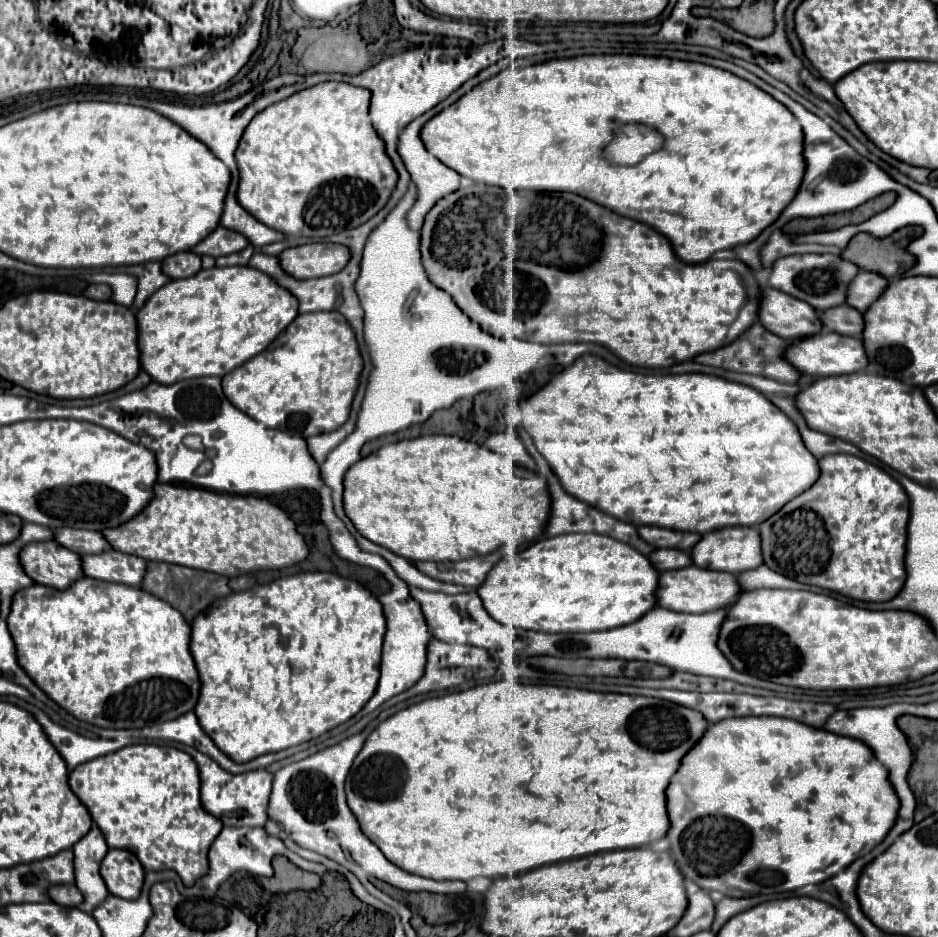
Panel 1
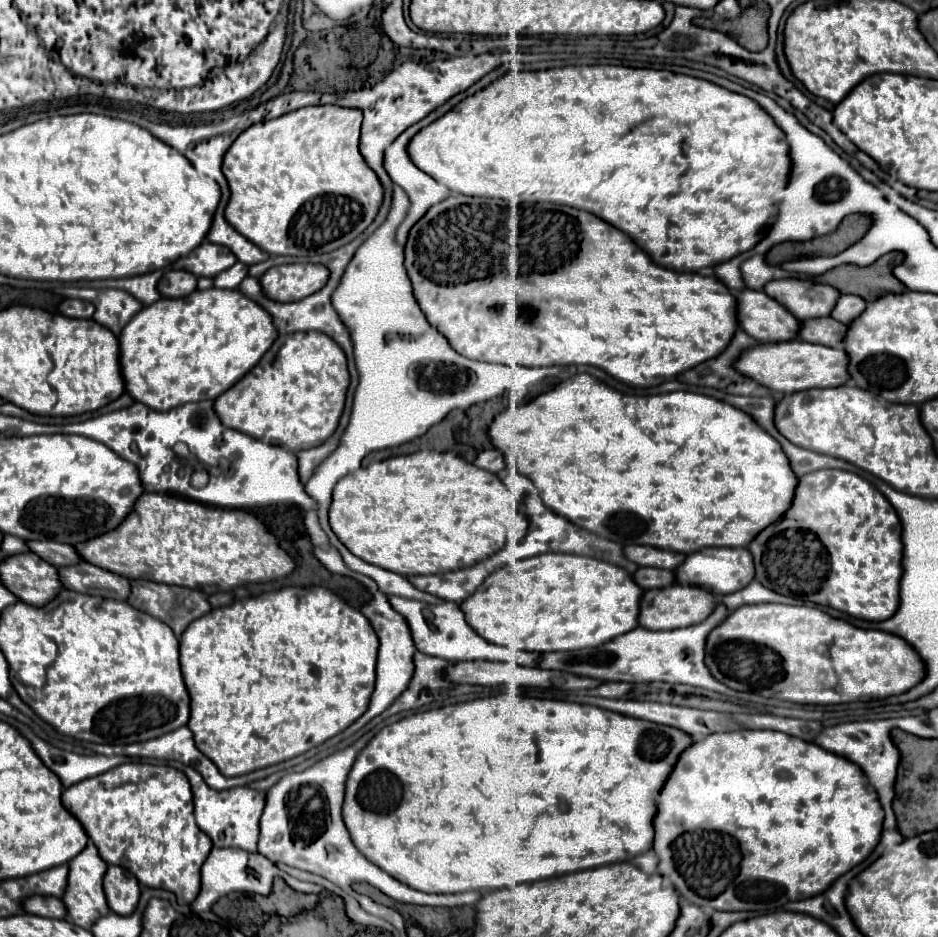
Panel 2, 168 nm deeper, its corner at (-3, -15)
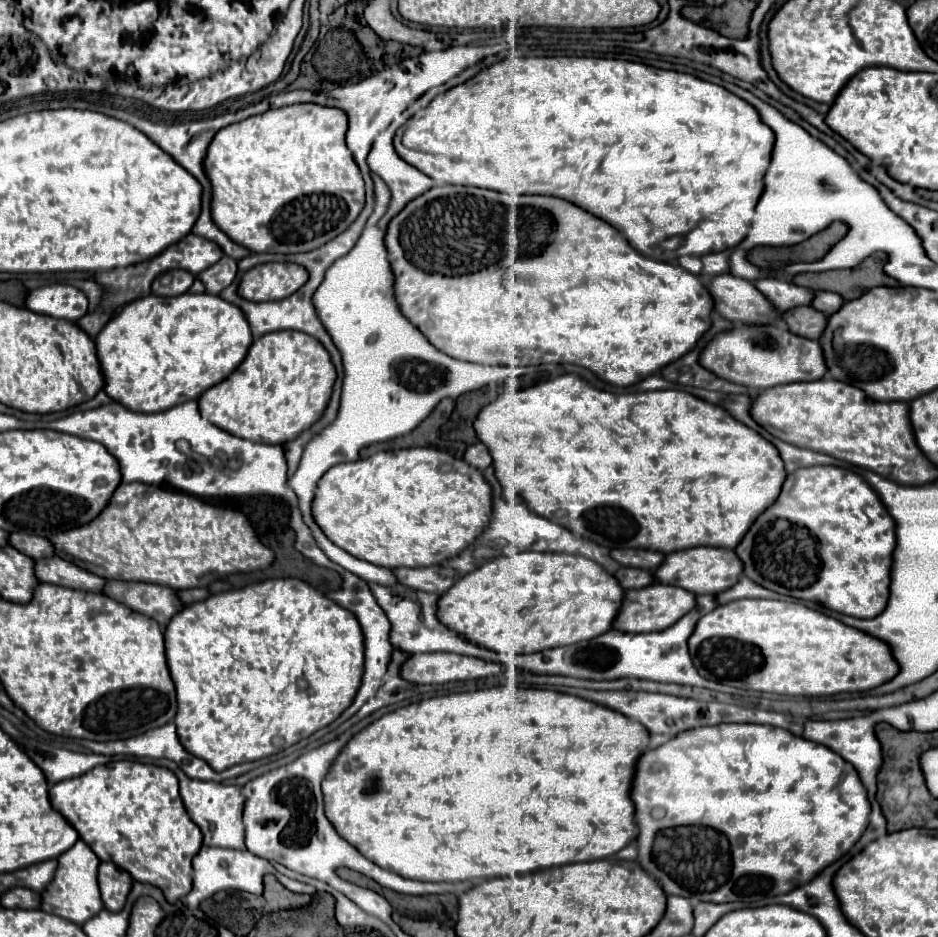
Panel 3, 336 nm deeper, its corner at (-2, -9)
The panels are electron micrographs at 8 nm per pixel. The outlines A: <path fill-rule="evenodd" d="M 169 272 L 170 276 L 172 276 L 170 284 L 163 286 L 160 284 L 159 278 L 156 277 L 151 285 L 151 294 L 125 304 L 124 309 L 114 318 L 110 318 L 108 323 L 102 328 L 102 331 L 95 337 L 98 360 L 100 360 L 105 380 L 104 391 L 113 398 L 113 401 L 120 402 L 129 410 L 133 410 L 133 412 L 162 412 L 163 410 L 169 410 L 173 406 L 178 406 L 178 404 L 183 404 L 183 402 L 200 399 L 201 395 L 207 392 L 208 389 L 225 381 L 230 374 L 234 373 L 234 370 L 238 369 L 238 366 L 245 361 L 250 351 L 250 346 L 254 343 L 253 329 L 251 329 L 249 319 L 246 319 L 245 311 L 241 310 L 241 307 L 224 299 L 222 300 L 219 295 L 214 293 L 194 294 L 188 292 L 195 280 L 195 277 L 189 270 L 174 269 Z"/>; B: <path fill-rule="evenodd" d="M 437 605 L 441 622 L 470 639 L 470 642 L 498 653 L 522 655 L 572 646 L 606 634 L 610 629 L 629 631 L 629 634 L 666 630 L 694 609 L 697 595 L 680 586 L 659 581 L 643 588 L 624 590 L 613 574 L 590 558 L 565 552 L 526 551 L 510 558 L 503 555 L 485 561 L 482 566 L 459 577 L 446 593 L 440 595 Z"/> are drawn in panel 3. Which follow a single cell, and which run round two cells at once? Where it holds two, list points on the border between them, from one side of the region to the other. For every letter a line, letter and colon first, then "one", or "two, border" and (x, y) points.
A: two, border (187, 292), (185, 291), (173, 296), (151, 293)
B: two, border (625, 590), (621, 601), (621, 608), (613, 620), (613, 628)

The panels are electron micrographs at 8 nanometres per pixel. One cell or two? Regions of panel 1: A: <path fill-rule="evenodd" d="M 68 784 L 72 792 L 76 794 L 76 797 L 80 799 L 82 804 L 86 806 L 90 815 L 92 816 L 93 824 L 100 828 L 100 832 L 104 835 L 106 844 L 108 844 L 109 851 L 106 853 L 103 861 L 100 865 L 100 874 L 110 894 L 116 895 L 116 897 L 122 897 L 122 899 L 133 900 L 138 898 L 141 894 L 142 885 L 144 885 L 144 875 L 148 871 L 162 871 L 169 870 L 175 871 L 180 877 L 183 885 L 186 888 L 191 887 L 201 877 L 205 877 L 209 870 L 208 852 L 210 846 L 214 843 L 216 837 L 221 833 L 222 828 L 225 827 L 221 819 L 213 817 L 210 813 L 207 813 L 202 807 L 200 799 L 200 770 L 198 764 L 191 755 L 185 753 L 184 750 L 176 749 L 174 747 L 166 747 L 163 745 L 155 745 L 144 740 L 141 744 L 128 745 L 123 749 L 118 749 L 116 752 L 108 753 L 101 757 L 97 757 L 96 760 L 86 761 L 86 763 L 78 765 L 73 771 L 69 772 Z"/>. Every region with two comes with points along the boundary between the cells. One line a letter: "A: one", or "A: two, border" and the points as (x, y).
A: two, border (109, 848), (129, 850), (137, 858), (145, 871)

